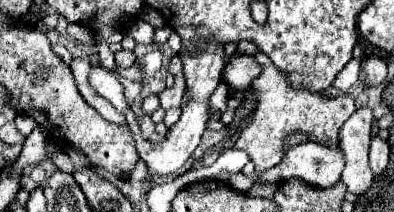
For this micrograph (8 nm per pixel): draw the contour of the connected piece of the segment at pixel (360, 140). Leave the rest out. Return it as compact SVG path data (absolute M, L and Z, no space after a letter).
M370 108L357 109L343 128L339 146L345 154L345 170L341 172L341 180L347 190L363 196L373 184L373 172L369 168L369 140L374 118Z

